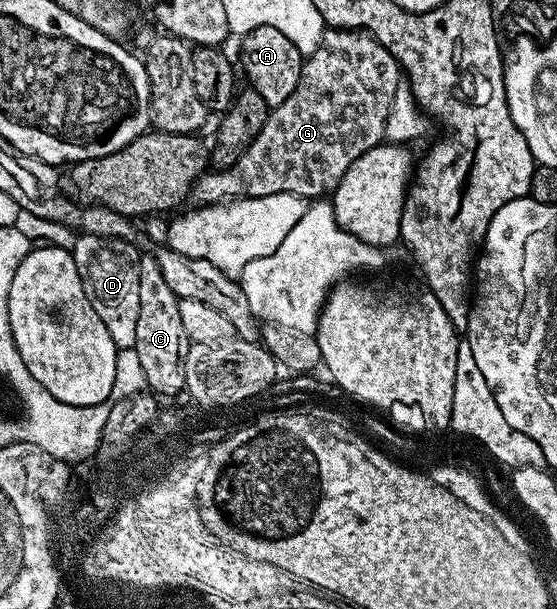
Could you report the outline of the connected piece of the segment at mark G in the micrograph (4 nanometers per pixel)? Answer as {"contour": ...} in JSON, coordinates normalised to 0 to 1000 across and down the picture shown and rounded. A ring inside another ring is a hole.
{"contour":[[[587,48],[582,49],[580,64],[573,71],[573,79],[560,89],[549,92],[544,118],[533,133],[533,146],[526,146],[526,153],[519,159],[512,159],[508,171],[492,177],[481,187],[476,205],[469,212],[469,218],[461,218],[461,225],[454,232],[454,238],[447,238],[447,245],[440,245],[440,251],[433,251],[433,264],[425,264],[422,274],[413,274],[409,281],[373,279],[359,294],[343,307],[339,322],[341,332],[352,342],[384,340],[390,333],[406,333],[413,328],[431,323],[445,327],[460,327],[461,323],[483,323],[490,317],[526,317],[546,323],[580,323],[585,317],[600,315],[601,305],[612,297],[612,291],[619,291],[619,284],[627,278],[627,271],[634,271],[634,264],[641,264],[641,258],[648,258],[648,251],[655,251],[662,245],[679,241],[691,228],[691,205],[698,192],[698,179],[706,172],[706,159],[713,153],[713,140],[720,135],[720,112],[713,99],[709,99],[698,85],[673,64],[664,54],[646,54],[637,48]]]}

